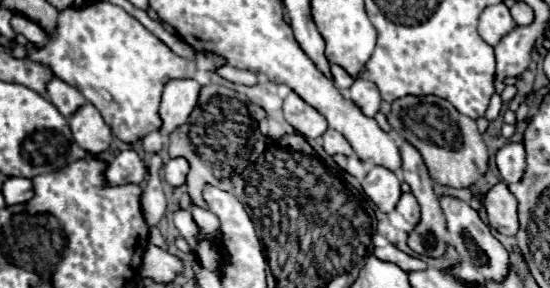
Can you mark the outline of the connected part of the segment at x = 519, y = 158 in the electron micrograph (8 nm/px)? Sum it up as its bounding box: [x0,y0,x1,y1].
[497,142,525,184]

